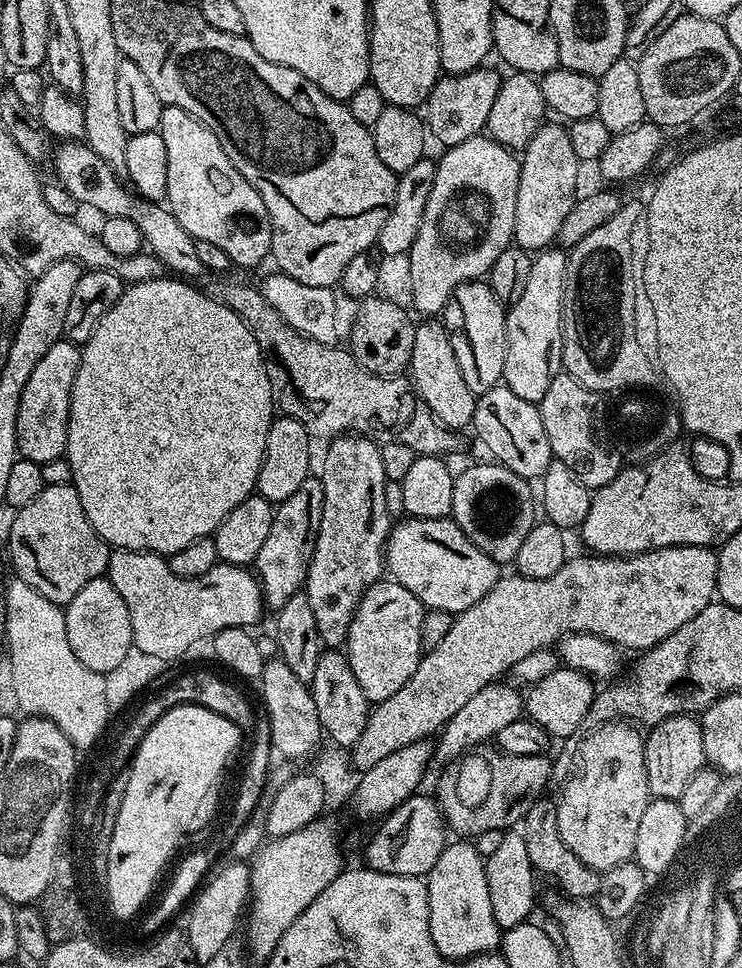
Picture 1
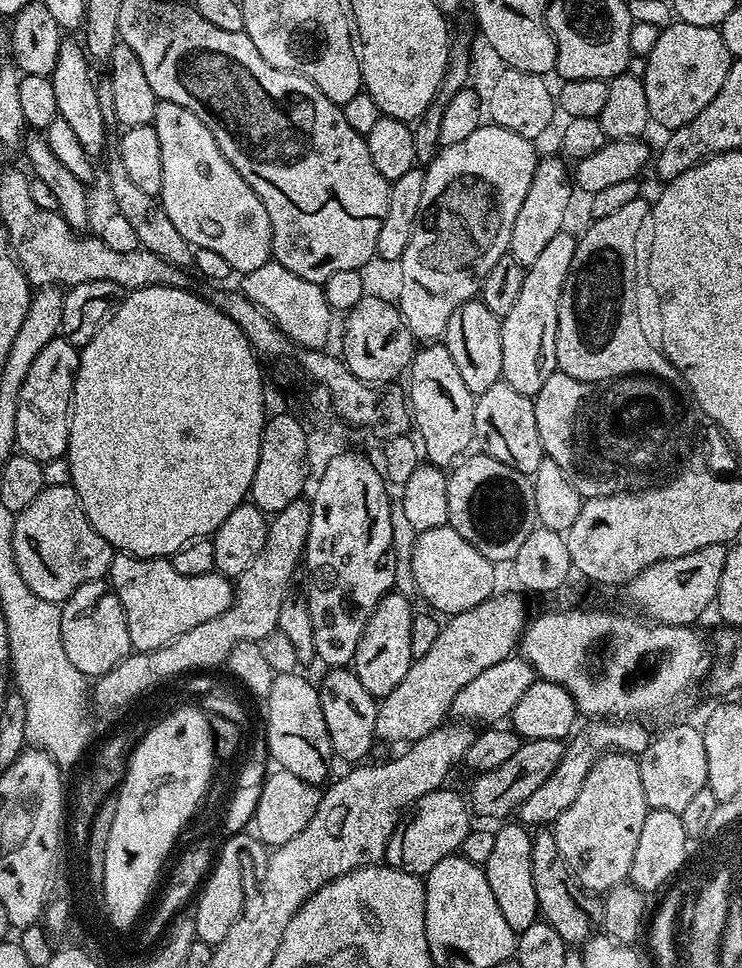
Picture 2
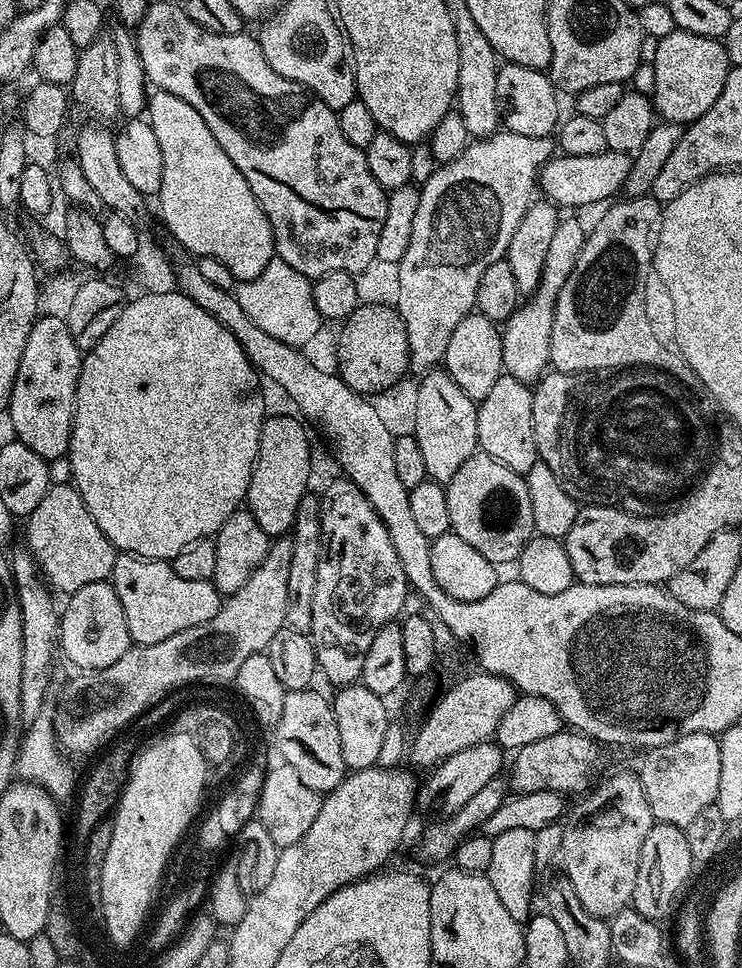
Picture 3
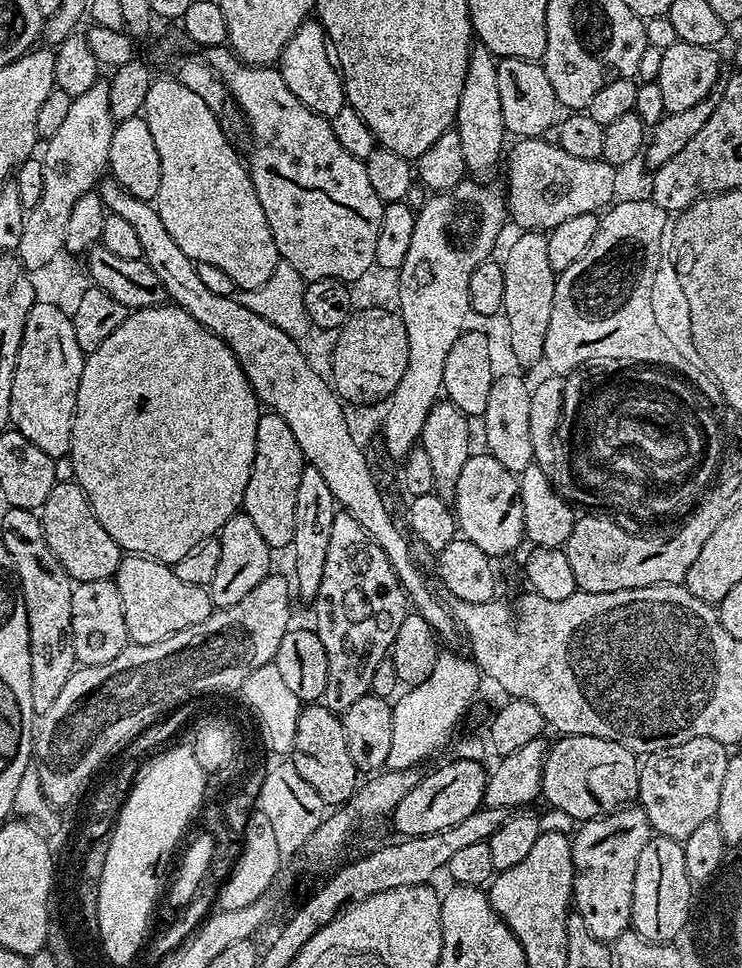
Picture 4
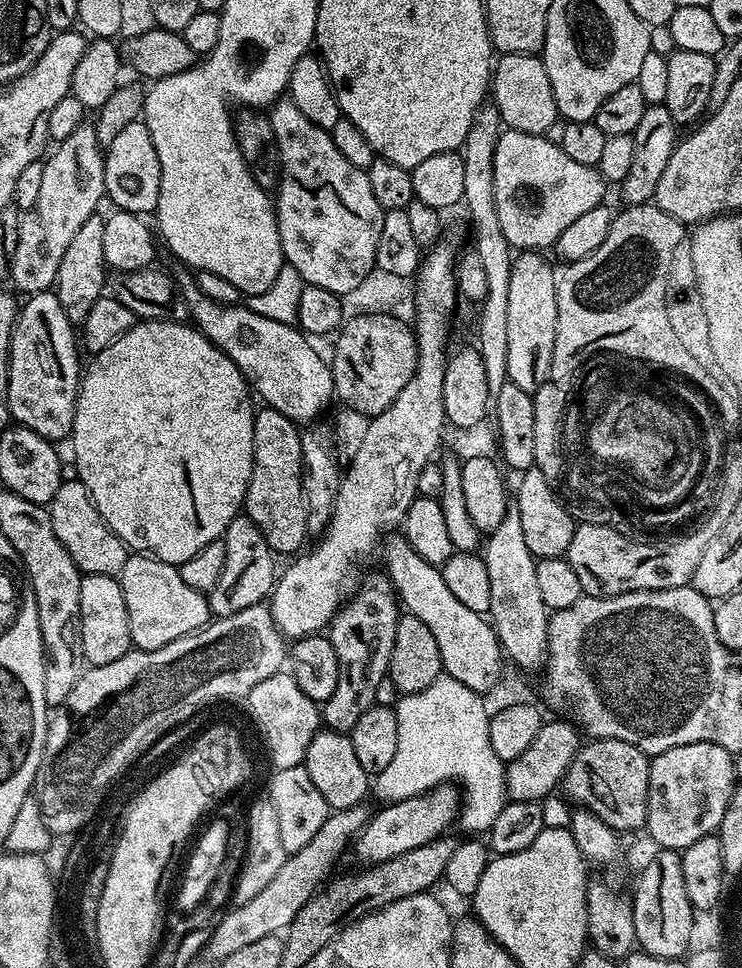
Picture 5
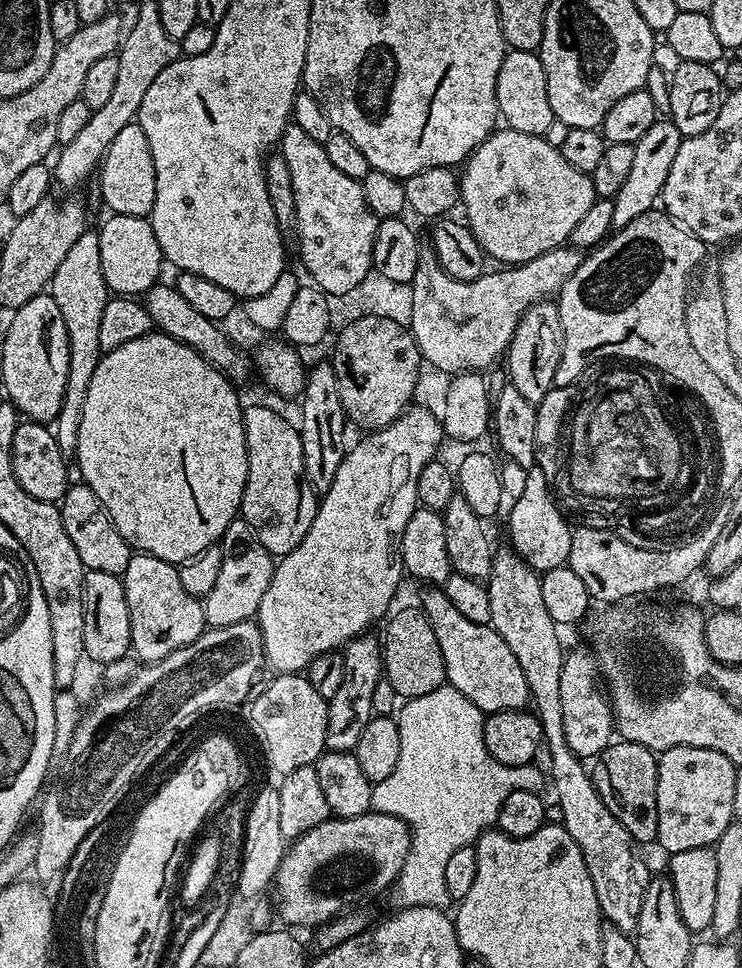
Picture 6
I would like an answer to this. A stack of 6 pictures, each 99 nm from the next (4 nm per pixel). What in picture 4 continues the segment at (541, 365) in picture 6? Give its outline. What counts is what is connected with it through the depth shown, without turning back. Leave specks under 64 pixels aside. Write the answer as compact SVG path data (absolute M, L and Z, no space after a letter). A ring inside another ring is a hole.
M524 230L520 237L502 256L506 294L502 311L511 323L511 345L521 369L532 368L544 359L546 326L550 326L550 310L554 306L554 290L558 286L558 274L550 266L546 250L547 235L540 230Z

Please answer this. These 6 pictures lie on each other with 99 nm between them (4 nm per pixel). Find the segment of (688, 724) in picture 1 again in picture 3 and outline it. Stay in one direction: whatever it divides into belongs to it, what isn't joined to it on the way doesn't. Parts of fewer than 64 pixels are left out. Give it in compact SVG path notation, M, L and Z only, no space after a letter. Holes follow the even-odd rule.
M695 732L643 753L644 761L638 767L638 775L655 823L685 828L699 811L716 803L718 774L722 766L719 745L720 741L713 733Z

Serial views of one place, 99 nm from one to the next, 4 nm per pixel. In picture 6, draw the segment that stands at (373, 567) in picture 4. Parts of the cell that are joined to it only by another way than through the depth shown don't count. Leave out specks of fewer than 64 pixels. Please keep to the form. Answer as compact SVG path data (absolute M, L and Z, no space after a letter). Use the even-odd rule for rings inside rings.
M372 634L357 636L355 640L344 645L342 655L344 657L344 673L338 691L335 692L334 698L328 701L324 747L329 752L355 753L358 738L362 738L362 730L366 730L366 726L374 715L372 711L374 686L378 686L384 671L382 644L377 637L375 640Z

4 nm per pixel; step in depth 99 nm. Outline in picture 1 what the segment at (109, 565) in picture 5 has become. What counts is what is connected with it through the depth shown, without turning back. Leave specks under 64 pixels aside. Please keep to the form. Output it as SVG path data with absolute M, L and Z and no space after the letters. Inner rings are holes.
M72 483L48 485L17 511L12 520L12 537L8 540L8 556L16 560L23 550L24 544L40 571L40 576L31 581L34 590L50 602L67 606L86 586L86 582L101 579L108 570L108 554L110 545L94 530L90 518L86 518L86 510L82 510L82 502L78 498Z

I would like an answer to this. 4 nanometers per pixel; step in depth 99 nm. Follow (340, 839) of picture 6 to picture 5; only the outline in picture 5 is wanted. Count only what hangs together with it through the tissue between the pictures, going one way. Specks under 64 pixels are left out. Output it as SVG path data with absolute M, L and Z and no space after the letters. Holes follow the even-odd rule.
M443 783L420 796L406 798L396 803L385 803L377 812L375 809L368 817L368 824L354 840L354 852L356 848L356 856L361 860L359 863L364 866L381 864L390 858L398 858L398 854L406 854L406 850L414 850L426 842L445 835L449 829L447 827L457 823L461 799L461 789L455 783Z

